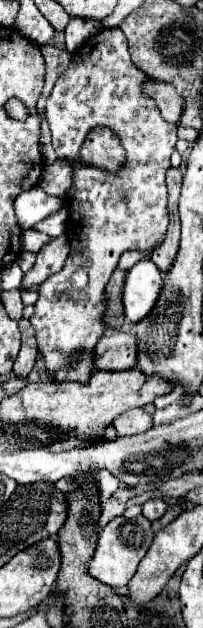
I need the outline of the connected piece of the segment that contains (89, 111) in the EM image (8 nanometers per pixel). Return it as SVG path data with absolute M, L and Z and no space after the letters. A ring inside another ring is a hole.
M104 28L96 36L92 36L82 48L74 52L74 58L68 66L68 70L58 78L48 102L46 102L46 120L50 122L52 130L52 146L56 150L58 158L76 160L80 146L86 138L86 134L94 126L108 126L112 128L124 150L126 150L126 164L124 170L116 176L110 176L108 172L96 170L96 168L76 168L74 172L74 186L68 192L66 200L70 206L70 220L68 220L68 238L70 238L70 256L64 268L50 276L46 282L38 288L38 302L36 312L30 318L30 324L36 330L38 350L44 354L44 364L52 372L52 380L74 380L74 382L86 382L92 368L92 352L98 342L98 338L104 334L106 324L102 322L102 314L106 310L104 306L104 286L108 284L120 256L126 250L148 250L156 246L168 228L168 210L166 210L166 170L170 168L170 152L178 140L176 124L166 122L154 100L150 100L146 94L142 94L140 84L146 80L146 74L140 72L128 54L128 44L120 28Z

